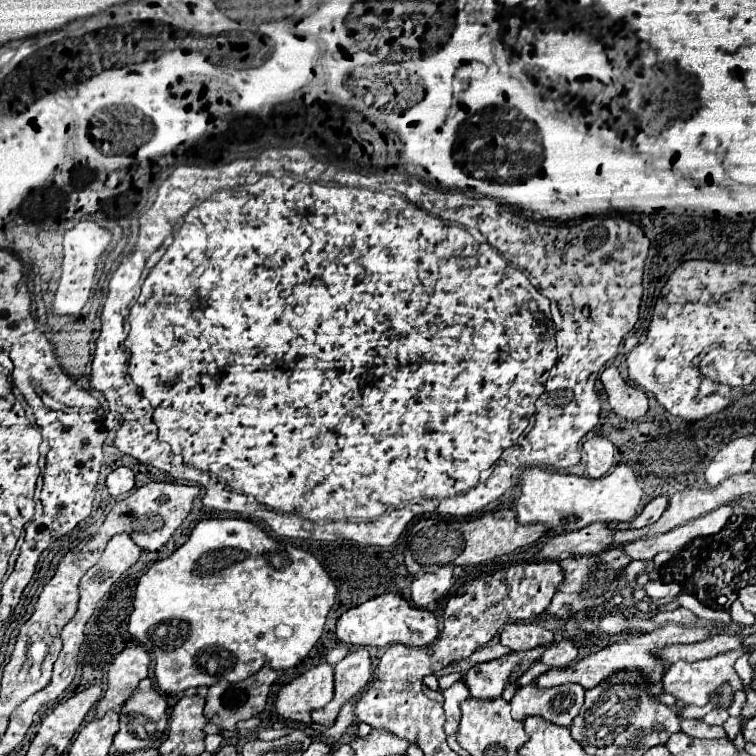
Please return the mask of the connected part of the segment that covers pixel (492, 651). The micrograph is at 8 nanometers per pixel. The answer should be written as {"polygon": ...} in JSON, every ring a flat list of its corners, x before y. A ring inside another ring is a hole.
{"polygon":[[494,645,494,647,484,647,484,649,480,649,480,651,476,651,476,663,484,663,484,661,492,661,492,659,498,659,500,657,500,653,502,655,506,655,506,653,510,653,510,649,506,649,504,645]]}

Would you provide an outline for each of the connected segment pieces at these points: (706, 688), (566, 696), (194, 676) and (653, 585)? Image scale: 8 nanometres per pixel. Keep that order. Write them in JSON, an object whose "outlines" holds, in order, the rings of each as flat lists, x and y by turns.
{"outlines":[[[730,651,696,663,678,661,670,665,662,677,664,691,686,705,702,707,710,701,710,695,718,685,734,679,734,663,740,655,744,655,744,651]],[[528,683,516,693,510,701,512,717,524,721,528,715,538,715,548,719,550,723,568,727,578,715,584,703,582,685,568,683,560,687,536,687,536,683]],[[204,519,194,527,190,539,182,547,178,547,170,557,156,561,138,579,136,597,134,597,134,611,132,611,130,621,128,621,128,631,154,657,154,671,156,671,156,681,158,681,160,691,162,693,180,693,180,691,186,691,190,687,210,687,220,679,226,679,230,683,244,681,250,675,258,673,258,669,264,663,272,663,272,669,294,667,298,661,302,661,310,653,310,649,320,639,320,635,324,631,326,615,334,605,334,597,336,597,336,585,312,553,298,549,294,545,284,545,284,543,270,539,264,531,260,531,260,527,256,527,252,521,246,521,246,519]],[[661,579,650,580,645,586,646,595,653,599,664,599,666,597,675,597,682,590,683,587,673,581,669,583,663,582]]]}

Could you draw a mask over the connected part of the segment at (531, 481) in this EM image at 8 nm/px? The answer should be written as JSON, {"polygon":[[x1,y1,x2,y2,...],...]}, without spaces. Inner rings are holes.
{"polygon":[[618,465,612,473,600,479,530,467,522,475,522,495,516,501,516,513,520,523,542,523,546,527,562,527,564,531,578,531,598,521,632,521,640,501,642,487,628,465]]}

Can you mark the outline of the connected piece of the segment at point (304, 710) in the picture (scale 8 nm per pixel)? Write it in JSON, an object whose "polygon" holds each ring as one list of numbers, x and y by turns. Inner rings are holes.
{"polygon":[[328,663,308,669,292,683,284,685,276,699,276,709,286,721,310,725,310,711,328,705,334,697,334,669]]}

